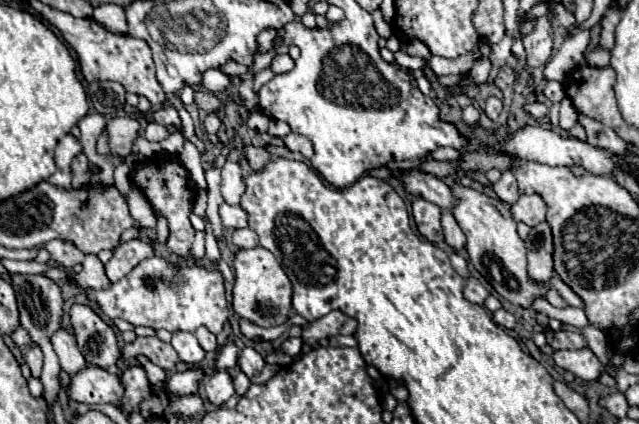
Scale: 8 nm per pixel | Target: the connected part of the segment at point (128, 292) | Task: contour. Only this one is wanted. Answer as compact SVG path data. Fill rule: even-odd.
M164 258L142 260L138 268L114 282L108 290L86 290L102 312L110 318L122 318L134 326L164 328L168 332L194 334L200 326L206 326L212 334L220 334L228 320L228 302L224 292L224 278L220 270L208 268L202 262L174 264Z

